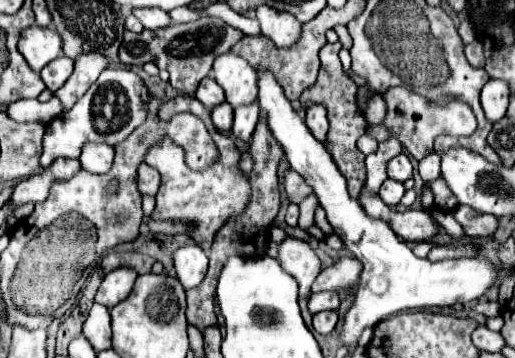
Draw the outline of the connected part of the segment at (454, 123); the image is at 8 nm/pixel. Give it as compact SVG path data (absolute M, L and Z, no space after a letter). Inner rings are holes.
M405 87L387 89L383 93L383 99L387 105L387 115L385 115L383 125L391 131L393 137L397 137L401 141L401 145L417 161L427 157L429 153L433 153L433 141L437 135L441 135L441 133L473 135L473 131L477 129L477 121L475 121L473 111L465 103L459 103L457 99L451 99L445 107L439 107L439 105L427 101L425 97L421 97L419 93L405 89Z

